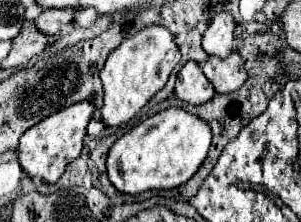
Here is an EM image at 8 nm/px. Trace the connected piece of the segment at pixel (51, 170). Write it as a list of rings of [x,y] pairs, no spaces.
[[[82,101],[80,105],[70,105],[68,109],[62,109],[60,113],[54,113],[52,117],[46,117],[44,121],[36,123],[34,129],[28,129],[20,137],[18,145],[18,161],[20,167],[26,171],[28,177],[40,177],[44,183],[58,183],[64,169],[78,159],[84,137],[86,137],[86,125],[92,117],[94,105],[88,101]]]

